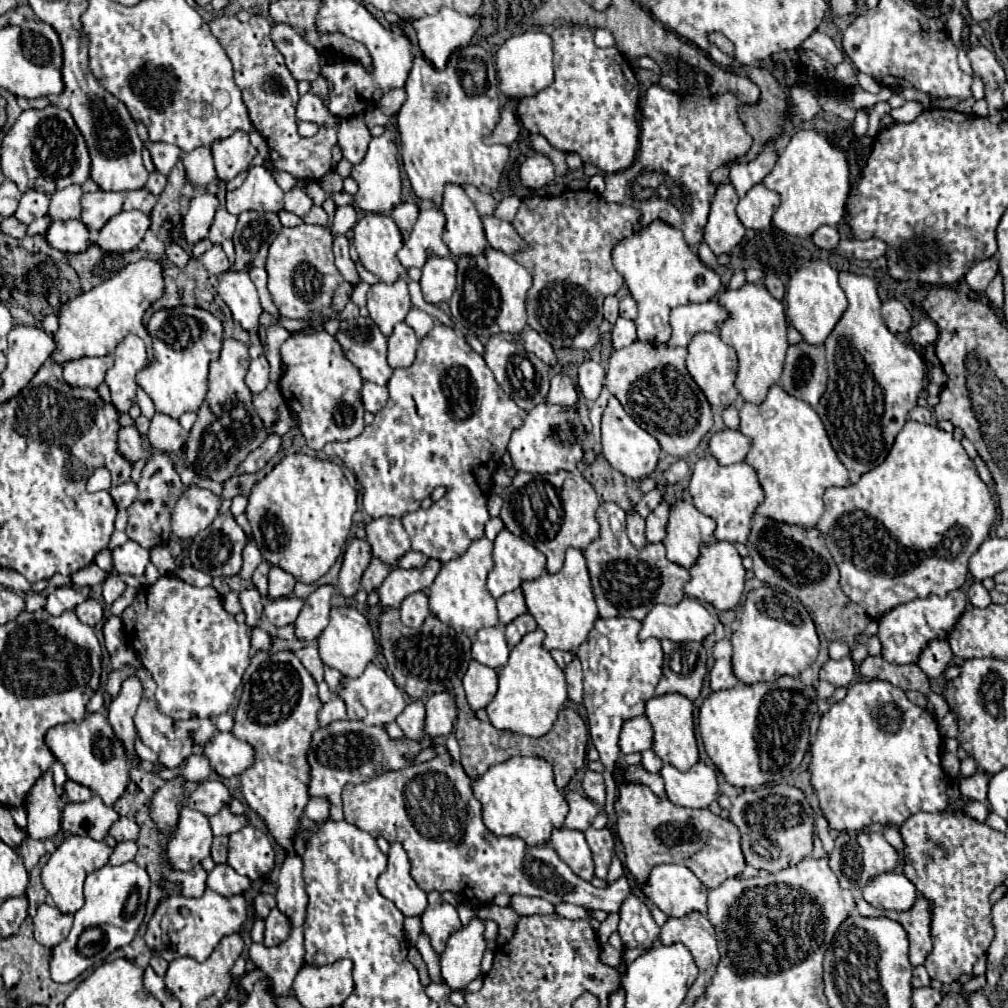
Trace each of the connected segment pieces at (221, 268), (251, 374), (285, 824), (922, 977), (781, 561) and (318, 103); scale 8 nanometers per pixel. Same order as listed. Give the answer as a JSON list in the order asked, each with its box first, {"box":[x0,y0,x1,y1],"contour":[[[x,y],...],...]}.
[{"box":[200,245,230,275],"contour":[[[214,245],[212,249],[208,249],[208,251],[200,257],[200,261],[204,263],[204,267],[206,267],[212,275],[222,275],[222,273],[226,273],[226,271],[230,269],[230,261],[228,261],[228,257],[226,257],[226,253],[222,251],[220,245]]]},{"box":[246,355,268,395],"contour":[[[264,355],[250,361],[250,369],[248,369],[248,375],[246,375],[246,385],[250,387],[250,391],[254,395],[266,389],[266,385],[268,385],[268,361],[266,361]]]},{"box":[232,651,322,851],"contour":[[[278,651],[272,653],[258,671],[250,677],[250,681],[244,685],[240,703],[236,707],[236,725],[232,733],[254,747],[254,765],[248,769],[248,773],[242,773],[242,793],[246,797],[246,803],[266,821],[266,827],[274,841],[286,851],[294,851],[294,839],[302,831],[300,817],[304,815],[304,809],[310,801],[308,785],[310,785],[310,765],[308,765],[308,749],[312,743],[312,733],[318,731],[318,711],[322,707],[322,701],[318,699],[318,687],[314,677],[306,671],[306,667],[298,661],[298,657],[292,651]]]},{"box":[912,965,930,987],"contour":[[[920,965],[920,967],[914,967],[914,975],[912,975],[912,987],[928,987],[930,985],[930,977],[926,973],[926,969]]]},{"box":[746,513,872,649],"contour":[[[754,513],[752,531],[746,541],[748,553],[754,559],[754,575],[768,583],[782,587],[790,597],[798,597],[802,605],[814,611],[816,623],[828,641],[844,641],[850,649],[856,649],[858,635],[864,633],[872,617],[856,603],[852,603],[842,587],[840,573],[834,557],[826,547],[826,539],[818,529],[800,529],[796,525],[780,525],[778,521],[760,517]]]},{"box":[296,93,340,127],"contour":[[[314,93],[302,95],[296,109],[298,109],[300,121],[312,121],[320,127],[336,127],[340,123],[340,119],[336,115],[332,115],[330,109],[324,105],[324,101]]]}]

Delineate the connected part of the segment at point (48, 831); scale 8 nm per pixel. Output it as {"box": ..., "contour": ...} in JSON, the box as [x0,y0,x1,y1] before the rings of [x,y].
{"box":[26,771,60,839],"contour":[[[52,771],[44,773],[40,781],[30,789],[26,799],[28,811],[28,835],[32,839],[50,839],[60,829],[60,809],[56,805]]]}

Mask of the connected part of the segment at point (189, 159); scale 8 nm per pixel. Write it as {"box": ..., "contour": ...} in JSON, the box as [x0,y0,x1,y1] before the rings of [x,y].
{"box":[184,147,216,187],"contour":[[[198,147],[184,157],[184,167],[188,181],[196,187],[206,187],[210,181],[216,179],[216,169],[214,169],[214,157],[212,157],[212,147]]]}

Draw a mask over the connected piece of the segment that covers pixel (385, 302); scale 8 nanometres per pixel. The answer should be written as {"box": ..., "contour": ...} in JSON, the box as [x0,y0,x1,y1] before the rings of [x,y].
{"box":[368,279,412,337],"contour":[[[400,279],[392,285],[376,283],[368,291],[368,311],[372,321],[388,337],[396,323],[404,321],[408,309],[412,307],[406,281]]]}

